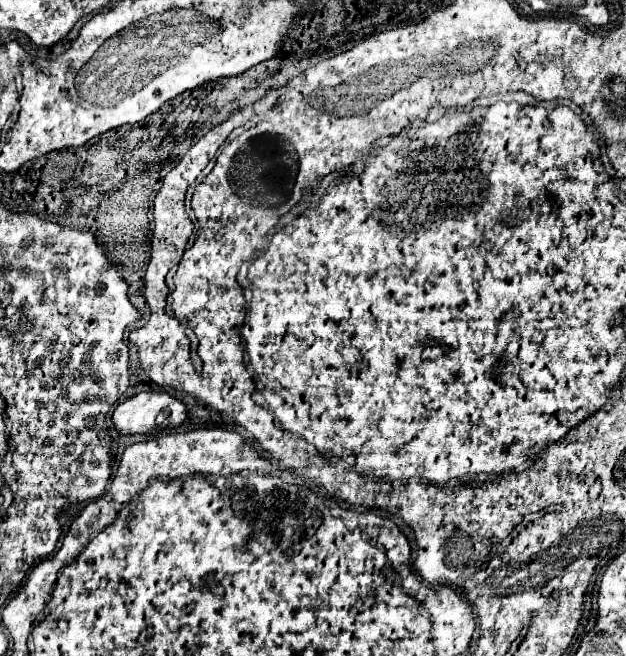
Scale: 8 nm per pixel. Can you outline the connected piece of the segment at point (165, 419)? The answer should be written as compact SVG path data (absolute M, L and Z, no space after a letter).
M164 391L138 393L112 413L114 429L122 435L150 433L154 427L178 427L186 419L186 405Z

